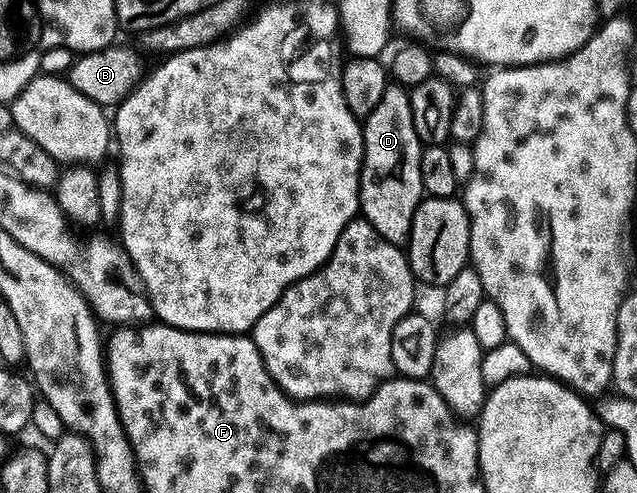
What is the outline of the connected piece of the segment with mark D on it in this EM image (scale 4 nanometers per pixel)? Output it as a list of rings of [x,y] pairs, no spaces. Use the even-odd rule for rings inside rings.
[[[388,84],[381,101],[369,112],[369,116],[362,119],[363,128],[363,163],[359,177],[359,209],[362,217],[386,242],[402,247],[407,241],[413,212],[417,212],[419,203],[423,201],[423,185],[421,184],[421,152],[423,143],[417,136],[417,128],[413,128],[413,108],[411,95],[404,87],[398,84]]]

